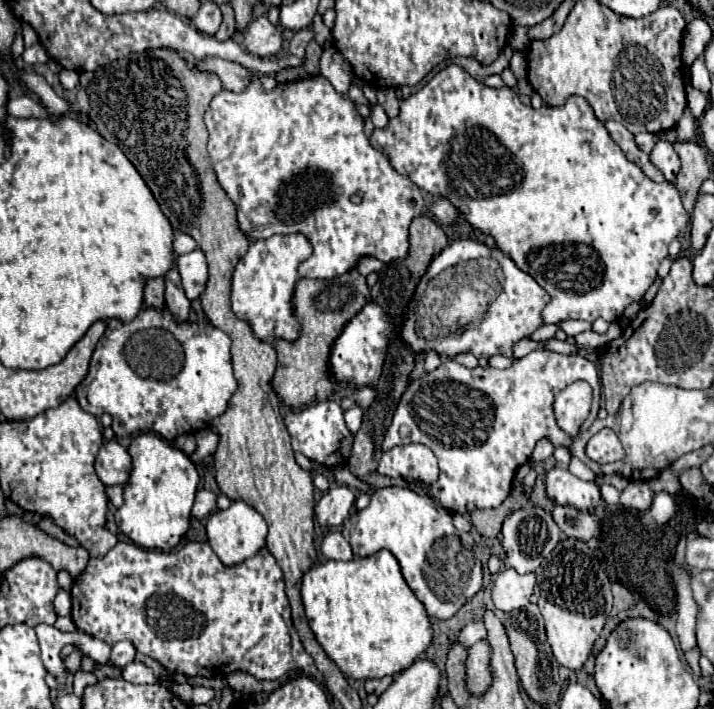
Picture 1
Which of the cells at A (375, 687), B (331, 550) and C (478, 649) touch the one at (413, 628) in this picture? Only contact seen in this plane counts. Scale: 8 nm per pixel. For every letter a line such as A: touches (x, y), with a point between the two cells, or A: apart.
A: touches (380, 677)
B: touches (338, 559)
C: apart

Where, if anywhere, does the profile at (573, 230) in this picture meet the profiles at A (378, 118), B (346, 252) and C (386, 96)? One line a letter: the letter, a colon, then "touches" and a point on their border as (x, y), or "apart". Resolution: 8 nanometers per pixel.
A: touches (385, 128)
B: touches (393, 166)
C: touches (398, 111)

